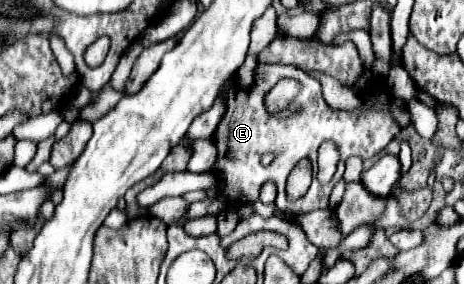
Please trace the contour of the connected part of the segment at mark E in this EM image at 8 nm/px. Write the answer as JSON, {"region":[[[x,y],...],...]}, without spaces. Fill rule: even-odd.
{"region":[[[257,62],[257,68],[255,68],[255,72],[253,72],[253,84],[251,84],[251,86],[241,86],[239,80],[237,80],[237,74],[233,74],[229,82],[231,82],[231,84],[229,84],[227,92],[223,94],[227,110],[225,110],[223,118],[219,120],[217,130],[213,132],[213,144],[215,144],[215,148],[217,148],[217,160],[215,160],[211,172],[213,172],[215,178],[217,178],[217,186],[211,188],[211,190],[205,190],[205,198],[203,198],[203,200],[189,204],[189,210],[185,212],[183,222],[191,220],[191,218],[205,216],[207,210],[209,210],[209,206],[211,206],[217,198],[221,198],[221,196],[225,196],[225,194],[227,194],[229,198],[237,198],[235,194],[241,194],[241,192],[237,192],[237,188],[245,188],[245,192],[251,192],[251,188],[253,188],[251,182],[255,182],[255,200],[257,200],[261,186],[263,186],[265,182],[269,182],[269,180],[277,184],[276,205],[279,210],[287,210],[287,212],[313,212],[313,210],[329,208],[329,196],[331,196],[333,184],[323,186],[323,184],[319,184],[319,180],[316,177],[318,168],[317,150],[319,150],[321,142],[331,140],[331,142],[335,142],[337,148],[341,150],[341,160],[339,160],[339,166],[337,166],[337,172],[335,172],[335,182],[337,182],[337,180],[343,176],[345,160],[347,160],[349,156],[359,156],[359,158],[367,160],[367,158],[371,158],[373,154],[377,154],[377,152],[381,150],[381,146],[385,148],[385,146],[397,136],[397,132],[401,130],[401,128],[397,128],[397,122],[395,122],[389,114],[377,112],[365,98],[363,98],[363,106],[361,106],[359,110],[353,110],[353,112],[331,108],[331,106],[325,102],[325,98],[323,98],[323,92],[321,92],[319,82],[317,82],[315,78],[311,78],[309,74],[305,74],[301,68],[293,68],[293,66],[275,66],[275,64],[269,64],[269,62]],[[287,76],[289,76],[289,78],[297,78],[297,80],[303,84],[303,90],[293,98],[293,102],[291,102],[281,114],[271,116],[271,114],[267,114],[267,110],[263,108],[263,92],[269,92],[269,90],[277,84],[277,80],[287,78]],[[265,152],[273,152],[273,154],[275,154],[275,158],[273,158],[273,162],[271,162],[269,166],[263,166],[263,164],[261,164],[261,158],[263,158]],[[301,158],[311,158],[313,180],[305,196],[295,201],[289,201],[287,200],[285,182],[283,182],[283,170],[285,170],[285,166],[287,166],[287,174],[289,174],[291,168],[293,168],[293,164],[297,164]]]}

